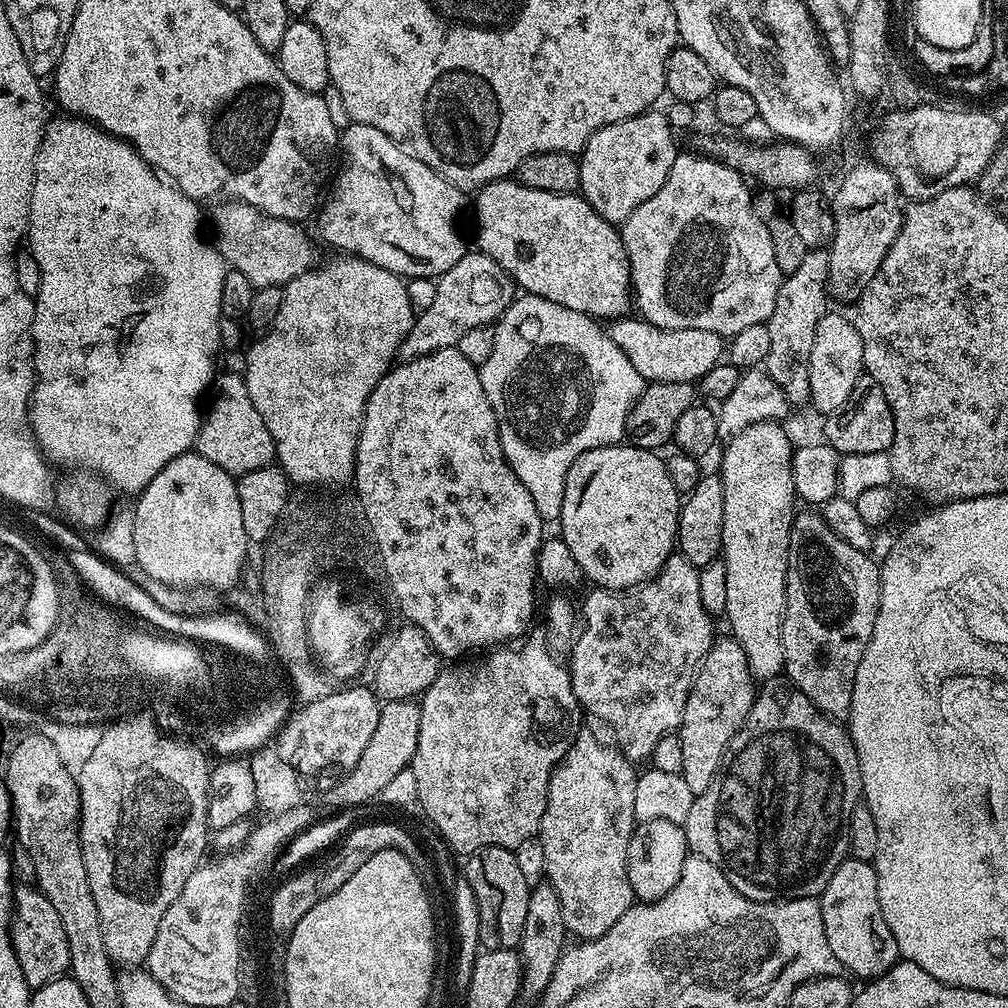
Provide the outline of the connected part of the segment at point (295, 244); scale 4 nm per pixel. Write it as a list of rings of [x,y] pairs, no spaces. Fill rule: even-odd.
[[[241,200],[220,202],[215,208],[214,243],[220,250],[220,256],[228,268],[238,270],[238,274],[246,274],[253,289],[280,288],[317,263],[316,248],[311,238],[300,229],[303,227],[299,223],[268,216]]]

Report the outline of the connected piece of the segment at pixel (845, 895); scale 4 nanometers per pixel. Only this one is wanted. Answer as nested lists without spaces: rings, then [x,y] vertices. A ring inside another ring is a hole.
[[[846,858],[830,874],[830,882],[826,882],[826,890],[818,899],[822,926],[826,926],[826,942],[830,942],[830,950],[834,950],[841,969],[849,968],[854,975],[861,976],[861,981],[867,982],[886,974],[886,970],[898,963],[898,942],[894,942],[894,934],[890,934],[890,926],[882,918],[882,906],[878,902],[875,863]]]

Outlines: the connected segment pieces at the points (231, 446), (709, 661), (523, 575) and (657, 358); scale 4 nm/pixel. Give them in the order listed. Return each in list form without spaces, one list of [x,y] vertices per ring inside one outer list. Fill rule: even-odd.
[[[243,375],[222,376],[215,381],[216,397],[203,413],[194,448],[202,458],[210,458],[214,466],[222,466],[233,478],[239,478],[250,474],[250,470],[269,467],[276,454],[276,443],[270,430],[266,430],[266,422],[262,422],[262,414],[250,402],[250,390],[246,390]]]
[[[735,638],[717,639],[700,663],[686,710],[678,729],[682,742],[682,770],[693,797],[703,796],[712,787],[726,760],[728,745],[746,722],[754,699],[754,677],[748,669],[746,654]]]
[[[456,347],[434,350],[416,360],[397,363],[388,369],[378,386],[374,386],[364,407],[364,421],[356,442],[354,491],[363,494],[368,516],[372,516],[370,528],[374,530],[374,542],[380,543],[382,565],[388,567],[391,591],[396,600],[400,599],[400,608],[408,619],[405,621],[422,629],[437,653],[468,652],[471,648],[488,650],[493,646],[504,646],[509,642],[519,641],[529,631],[528,623],[531,622],[532,611],[536,608],[538,557],[541,543],[546,536],[546,521],[538,514],[538,506],[534,506],[530,490],[522,486],[522,482],[508,464],[508,459],[502,454],[498,422],[490,406],[490,398],[486,398],[486,390],[480,381],[479,367],[471,364]]]
[[[631,315],[619,317],[607,325],[606,331],[645,382],[699,382],[725,355],[725,337],[714,330],[669,330],[649,324],[643,318],[632,319]]]

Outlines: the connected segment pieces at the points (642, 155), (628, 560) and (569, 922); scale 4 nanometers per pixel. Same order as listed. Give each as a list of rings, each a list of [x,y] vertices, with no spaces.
[[[649,110],[641,116],[599,128],[579,153],[579,195],[603,220],[617,226],[623,224],[634,210],[638,210],[646,198],[658,194],[662,182],[666,182],[670,174],[670,166],[674,166],[676,161],[678,147],[672,137],[675,136],[674,129],[668,125],[667,115],[656,111]]]
[[[621,442],[611,444],[605,448],[595,448],[586,454],[582,454],[574,461],[566,474],[562,510],[560,511],[560,519],[558,521],[558,527],[560,527],[559,535],[566,542],[566,546],[570,546],[570,554],[574,554],[574,562],[578,562],[581,573],[583,573],[587,579],[589,576],[589,578],[593,580],[591,583],[597,588],[627,590],[640,587],[640,585],[645,584],[647,580],[653,580],[655,576],[664,569],[664,564],[668,561],[669,556],[673,555],[674,549],[677,547],[678,533],[680,530],[682,493],[674,486],[674,482],[670,482],[670,474],[666,470],[664,460],[656,456],[659,455],[651,448],[637,448],[636,445],[631,442]]]
[[[581,735],[564,759],[552,769],[548,805],[542,814],[538,837],[542,842],[542,854],[546,854],[547,883],[562,902],[564,925],[573,937],[580,936],[576,938],[581,941],[606,934],[606,930],[610,930],[610,926],[614,926],[614,922],[618,922],[634,903],[628,877],[628,847],[632,829],[638,823],[634,814],[634,786],[638,772],[632,769],[635,768],[633,761],[627,760],[619,748],[608,744],[599,744],[592,736]]]

